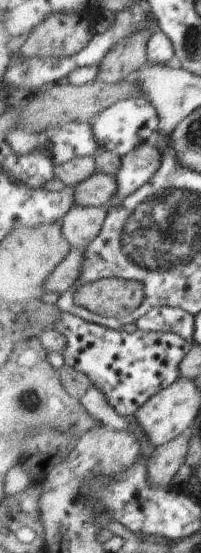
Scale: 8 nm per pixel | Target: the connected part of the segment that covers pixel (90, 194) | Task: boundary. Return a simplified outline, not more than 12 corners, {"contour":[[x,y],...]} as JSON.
{"contour":[[97,172],[75,186],[76,206],[110,207],[116,175]]}

